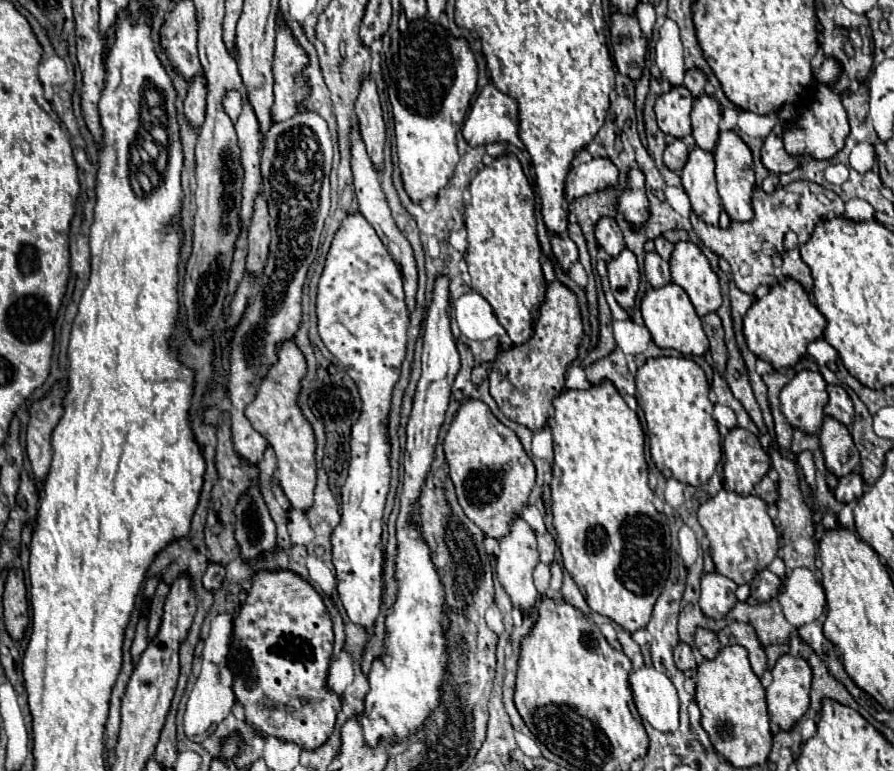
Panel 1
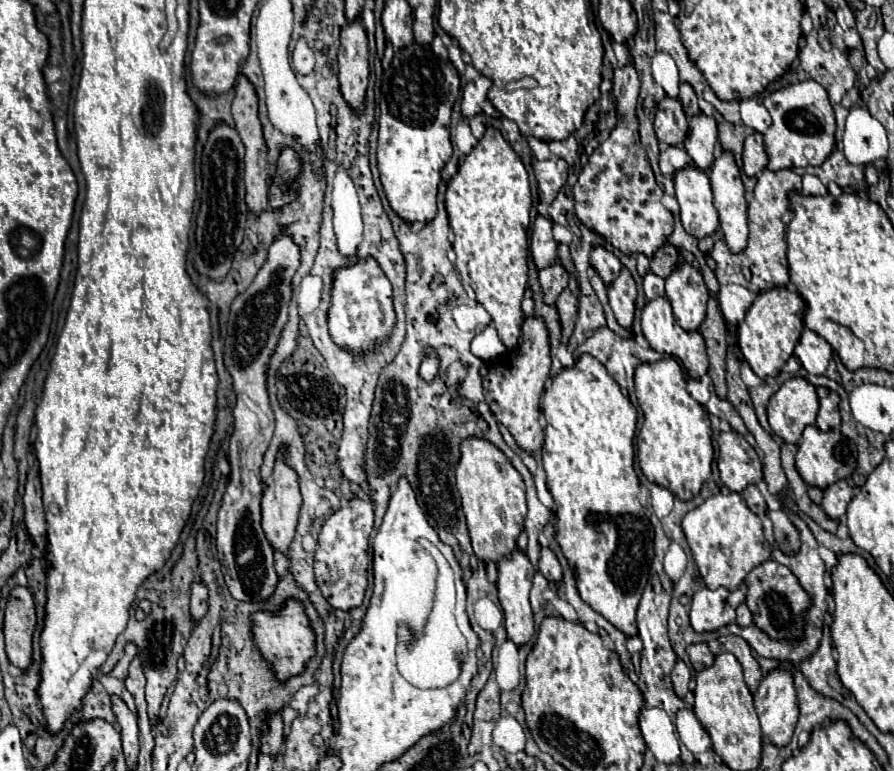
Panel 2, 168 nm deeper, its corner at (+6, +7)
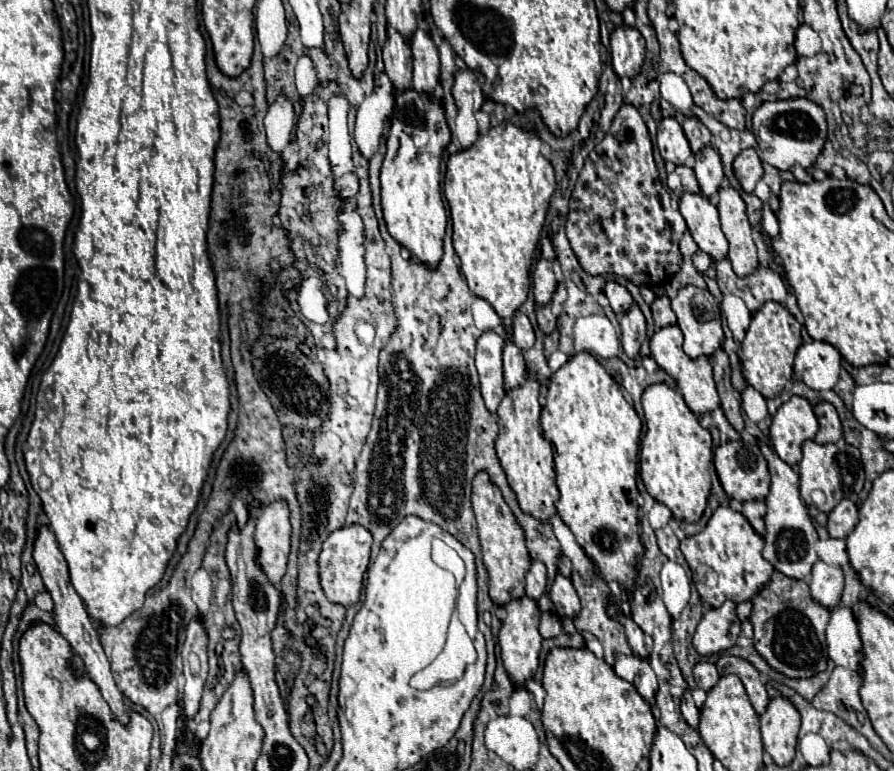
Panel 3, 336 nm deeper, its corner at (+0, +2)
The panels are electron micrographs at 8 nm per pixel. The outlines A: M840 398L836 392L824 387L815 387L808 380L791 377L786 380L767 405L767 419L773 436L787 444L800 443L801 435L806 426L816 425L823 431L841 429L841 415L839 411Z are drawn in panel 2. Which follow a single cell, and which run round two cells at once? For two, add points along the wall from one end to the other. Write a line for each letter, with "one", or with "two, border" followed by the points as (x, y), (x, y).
A: two, border (816, 387), (815, 394), (818, 400), (818, 408), (814, 420), (815, 424)

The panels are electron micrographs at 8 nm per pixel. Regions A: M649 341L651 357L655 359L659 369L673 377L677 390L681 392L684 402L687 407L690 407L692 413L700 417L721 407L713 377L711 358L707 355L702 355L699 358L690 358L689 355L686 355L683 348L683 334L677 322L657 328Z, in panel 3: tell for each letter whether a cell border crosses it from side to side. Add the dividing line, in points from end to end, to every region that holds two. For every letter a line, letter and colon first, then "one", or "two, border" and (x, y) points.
A: one

